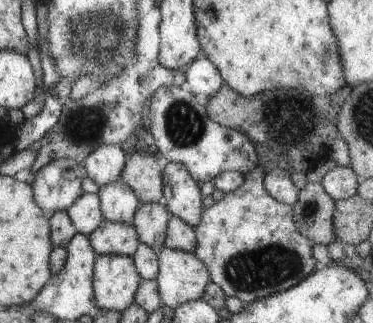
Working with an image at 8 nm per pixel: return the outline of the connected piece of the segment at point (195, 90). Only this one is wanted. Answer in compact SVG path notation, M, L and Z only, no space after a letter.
M202 55L191 61L184 75L186 79L182 87L195 96L205 94L209 98L225 83L219 69Z

